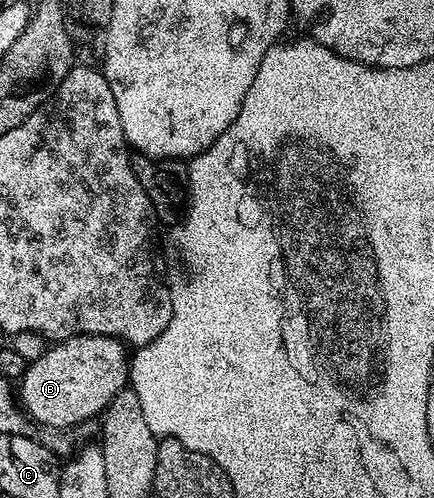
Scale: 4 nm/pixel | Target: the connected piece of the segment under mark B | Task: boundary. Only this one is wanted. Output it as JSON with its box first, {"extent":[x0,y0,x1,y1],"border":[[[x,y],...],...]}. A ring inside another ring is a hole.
{"extent":[18,335,130,431],"border":[[[78,335],[49,344],[38,360],[28,362],[28,370],[19,378],[18,395],[23,404],[26,402],[25,412],[40,424],[46,425],[46,429],[50,431],[72,431],[75,425],[80,425],[91,417],[99,418],[104,408],[114,399],[114,395],[118,395],[129,384],[130,361],[126,353],[124,357],[124,352],[126,346],[123,341],[104,335]]]}

